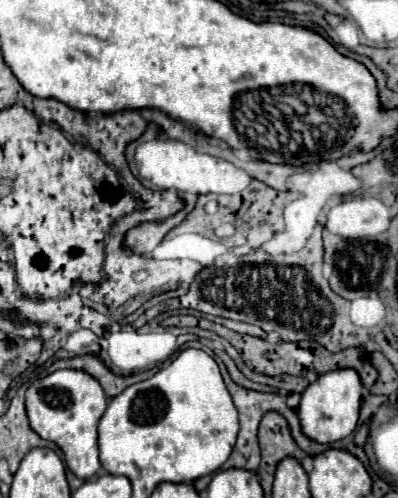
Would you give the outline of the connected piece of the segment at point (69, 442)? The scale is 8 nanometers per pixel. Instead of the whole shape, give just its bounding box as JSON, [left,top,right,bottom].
[25,368,107,478]

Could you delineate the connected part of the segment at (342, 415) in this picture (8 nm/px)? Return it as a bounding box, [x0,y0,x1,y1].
[297,368,363,444]

